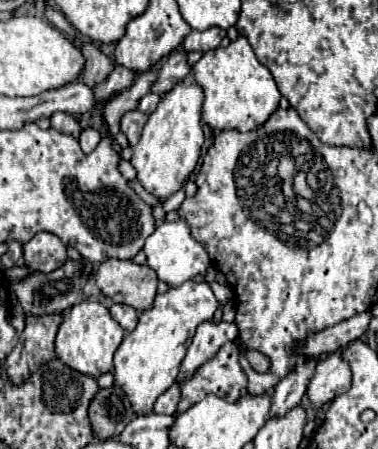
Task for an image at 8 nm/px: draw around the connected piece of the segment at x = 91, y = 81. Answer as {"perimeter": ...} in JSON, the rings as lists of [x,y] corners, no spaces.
{"perimeter":[[[85,43],[81,49],[83,49],[85,57],[87,57],[87,64],[79,77],[73,81],[83,81],[89,87],[94,87],[103,82],[115,66],[93,43]]]}

